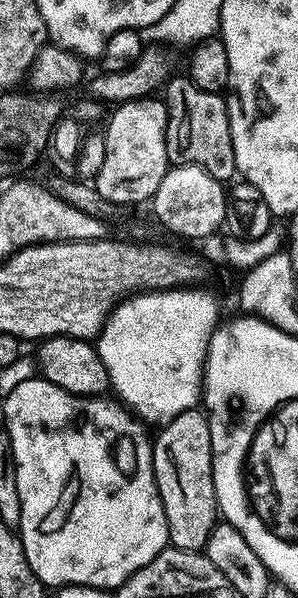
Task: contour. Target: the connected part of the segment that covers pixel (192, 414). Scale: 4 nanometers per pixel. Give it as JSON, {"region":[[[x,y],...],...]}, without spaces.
{"region":[[[194,407],[178,414],[157,432],[160,433],[152,440],[152,469],[166,510],[169,545],[199,552],[218,522],[208,417],[199,407]]]}

